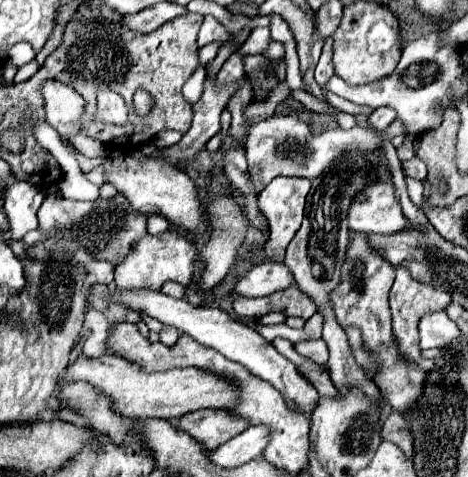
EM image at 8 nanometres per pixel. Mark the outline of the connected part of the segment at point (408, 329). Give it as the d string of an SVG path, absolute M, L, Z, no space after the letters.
M398 267L396 269L396 279L394 279L394 285L392 285L392 291L390 291L390 307L392 307L392 329L394 329L394 337L398 341L398 347L402 351L402 355L420 365L424 371L434 371L434 367L438 365L436 359L422 359L420 355L420 345L418 345L418 321L424 313L430 313L430 311L442 311L446 305L450 303L450 295L442 289L436 289L436 287L430 287L430 285L424 285L424 283L418 283L416 279L410 277L410 273L404 269L404 267Z

